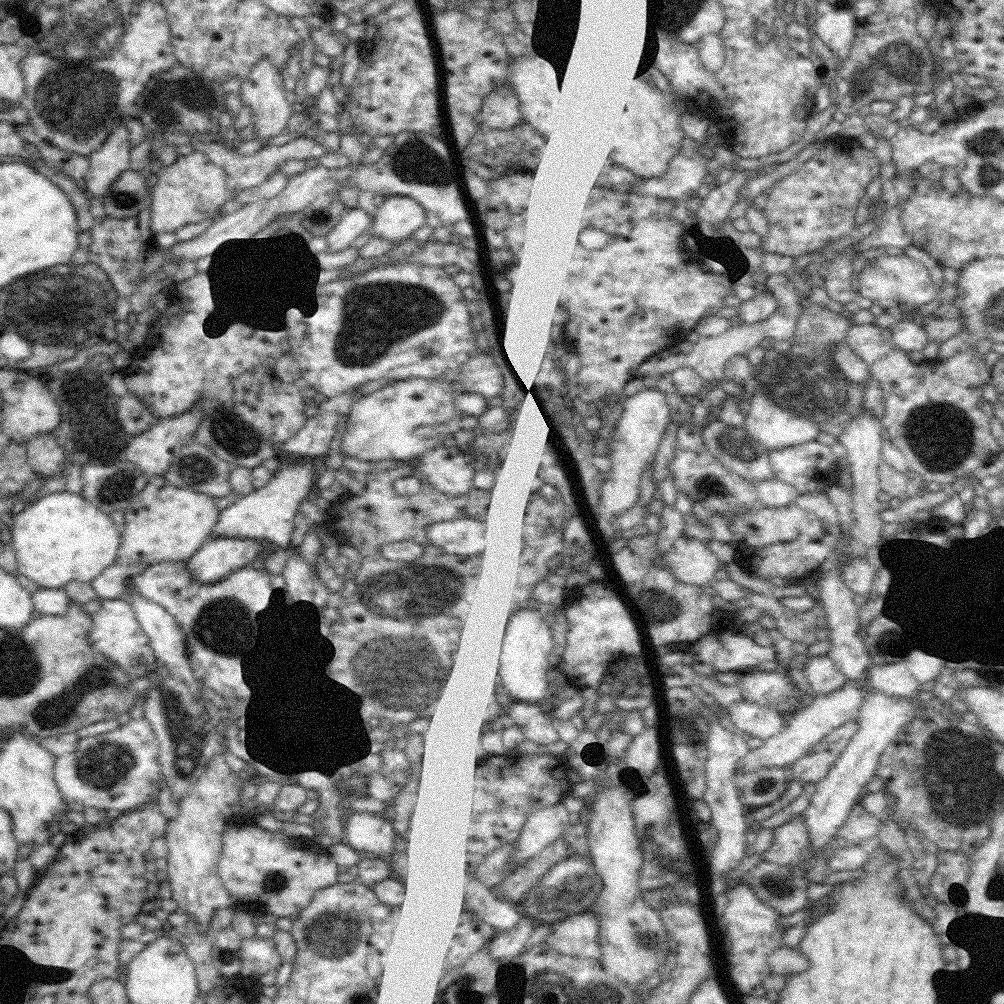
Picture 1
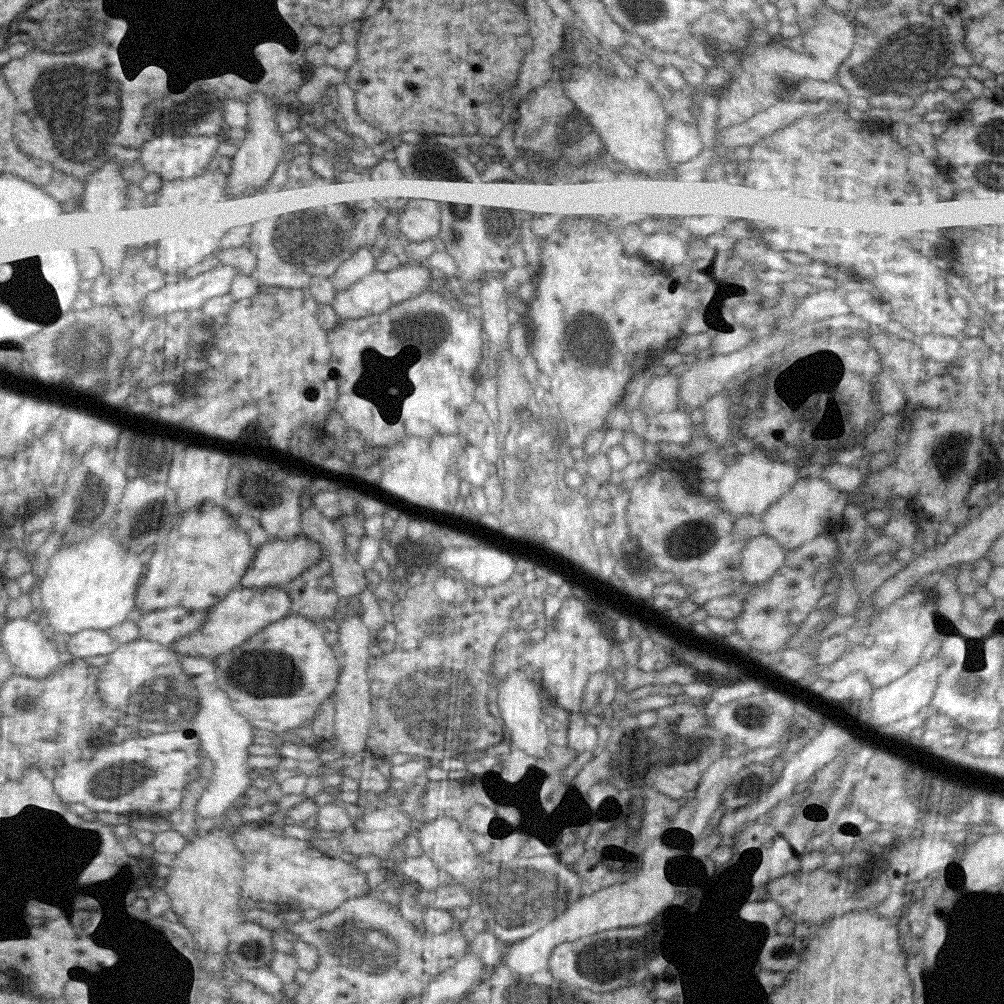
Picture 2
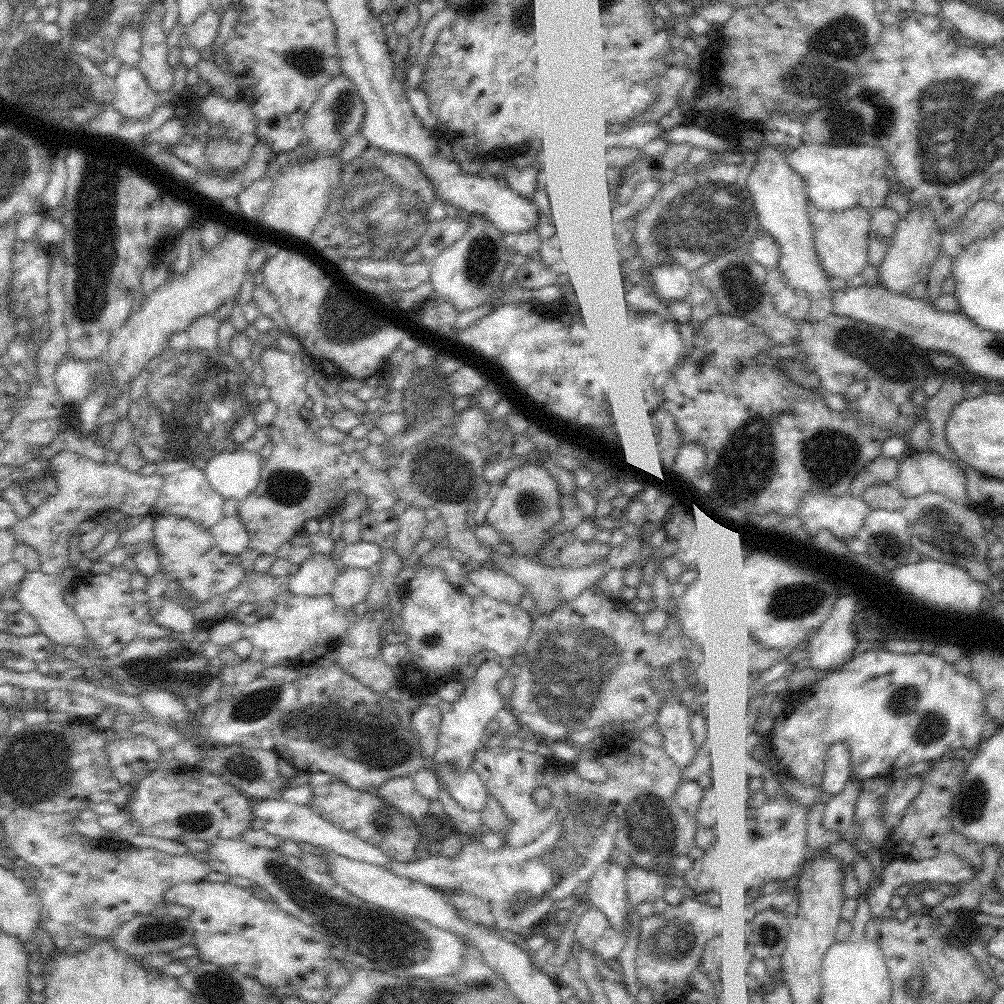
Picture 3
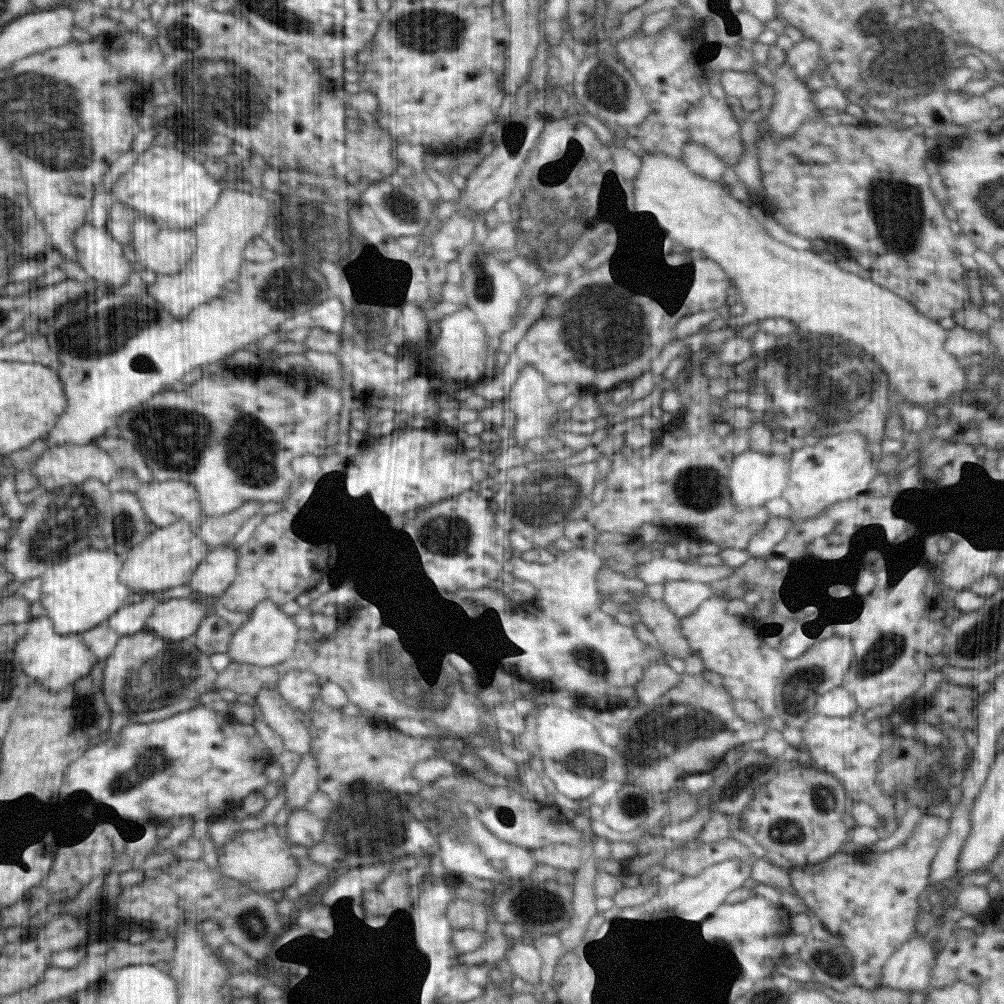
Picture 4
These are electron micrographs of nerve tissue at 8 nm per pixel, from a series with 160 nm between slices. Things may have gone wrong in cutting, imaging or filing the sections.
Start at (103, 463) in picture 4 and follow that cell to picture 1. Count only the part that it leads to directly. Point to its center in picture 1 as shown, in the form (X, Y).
(29, 410)

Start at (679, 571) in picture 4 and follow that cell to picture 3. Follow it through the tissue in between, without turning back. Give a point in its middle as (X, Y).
(360, 555)

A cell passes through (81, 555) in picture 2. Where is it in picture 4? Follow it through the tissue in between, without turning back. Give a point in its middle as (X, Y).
(87, 590)

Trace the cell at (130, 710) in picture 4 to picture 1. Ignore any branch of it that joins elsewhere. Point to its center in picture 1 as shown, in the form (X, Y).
(116, 632)

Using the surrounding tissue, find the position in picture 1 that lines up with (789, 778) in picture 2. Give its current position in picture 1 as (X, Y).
(805, 783)

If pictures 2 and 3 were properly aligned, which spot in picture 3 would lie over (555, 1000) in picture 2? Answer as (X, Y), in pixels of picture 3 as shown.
(466, 989)

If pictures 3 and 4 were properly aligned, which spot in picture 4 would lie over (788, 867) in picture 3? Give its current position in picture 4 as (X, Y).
(231, 884)

